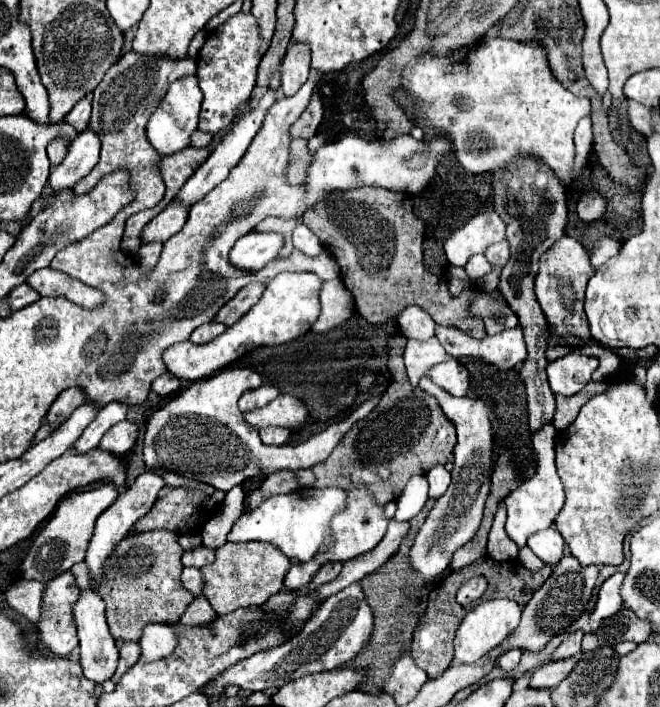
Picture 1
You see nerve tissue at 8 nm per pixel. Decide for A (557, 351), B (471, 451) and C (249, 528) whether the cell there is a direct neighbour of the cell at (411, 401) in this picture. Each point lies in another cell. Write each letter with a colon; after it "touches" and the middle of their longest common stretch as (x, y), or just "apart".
A: apart
B: touches (443, 415)
C: touches (330, 486)

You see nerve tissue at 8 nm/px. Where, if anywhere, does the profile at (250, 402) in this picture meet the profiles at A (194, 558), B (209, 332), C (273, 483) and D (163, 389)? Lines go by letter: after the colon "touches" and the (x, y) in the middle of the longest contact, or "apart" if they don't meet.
A: apart
B: apart
C: apart
D: apart

